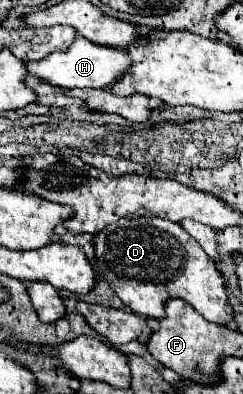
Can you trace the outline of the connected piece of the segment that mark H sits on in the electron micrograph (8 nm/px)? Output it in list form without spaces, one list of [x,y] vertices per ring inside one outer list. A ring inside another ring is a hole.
[[[76,36],[68,50],[52,52],[44,60],[38,60],[38,62],[26,62],[28,74],[42,78],[44,82],[50,82],[52,86],[58,86],[64,90],[68,88],[106,88],[116,78],[120,78],[128,70],[128,66],[130,66],[130,60],[124,54],[124,50],[112,48],[112,46],[98,46],[82,36]]]

